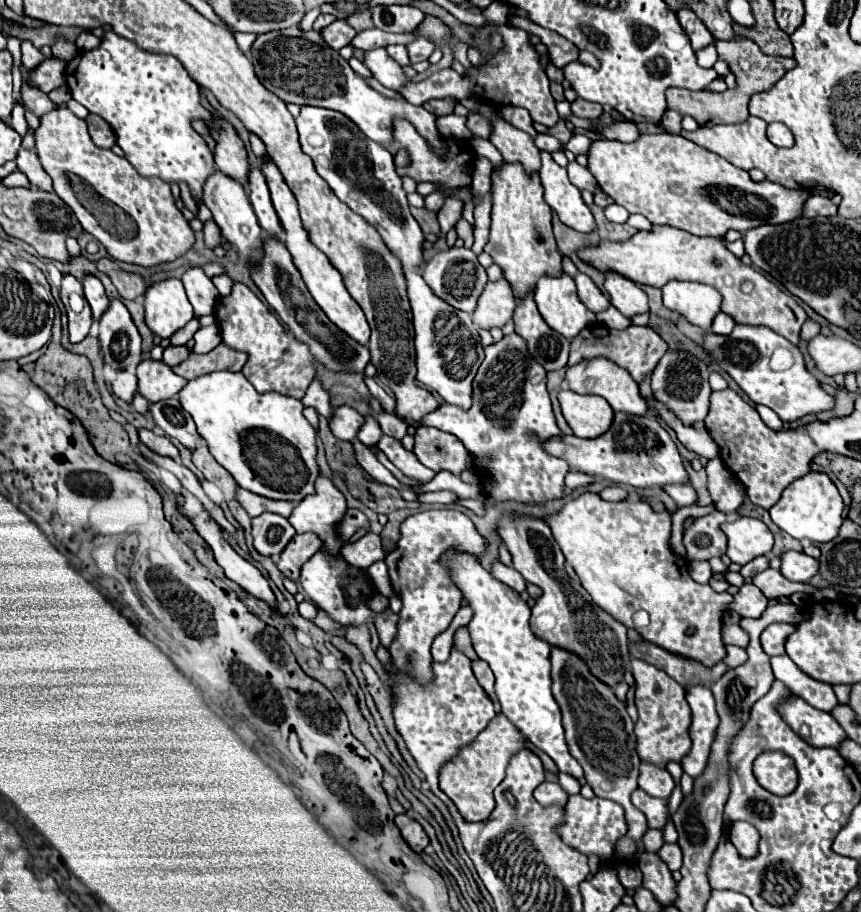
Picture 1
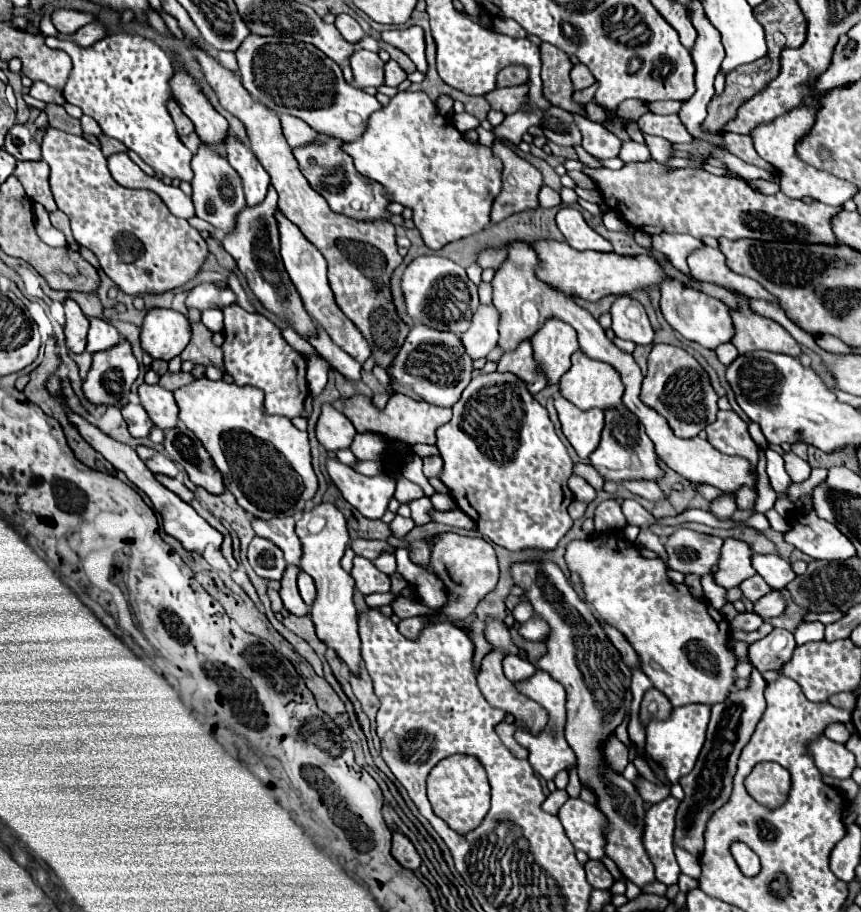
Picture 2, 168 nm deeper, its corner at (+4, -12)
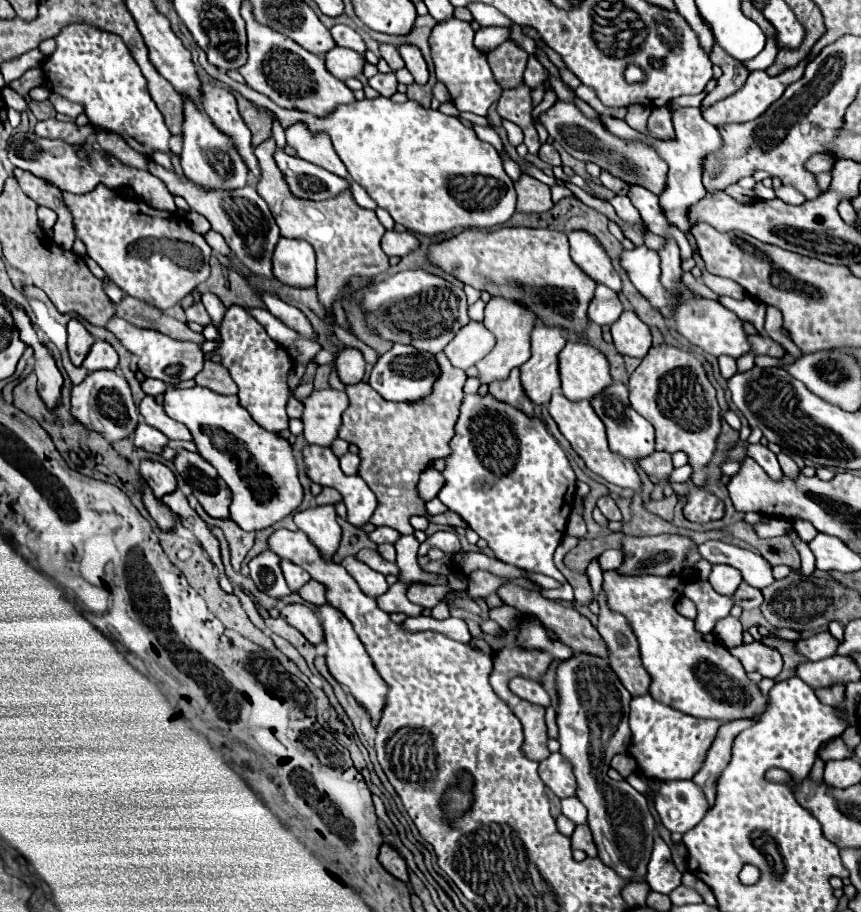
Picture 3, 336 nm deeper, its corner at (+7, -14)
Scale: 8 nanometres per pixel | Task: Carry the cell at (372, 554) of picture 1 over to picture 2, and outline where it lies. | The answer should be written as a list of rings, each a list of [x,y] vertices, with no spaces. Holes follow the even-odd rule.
[[[355,557],[353,559],[353,569],[351,569],[351,577],[355,581],[355,587],[363,593],[389,593],[391,589],[391,579],[381,573],[373,561],[367,561],[365,557]]]

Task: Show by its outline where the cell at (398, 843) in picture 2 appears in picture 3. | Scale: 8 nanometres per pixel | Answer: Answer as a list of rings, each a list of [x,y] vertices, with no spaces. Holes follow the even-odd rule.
[[[382,845],[380,847],[380,855],[378,855],[378,861],[382,863],[382,867],[390,873],[390,875],[394,875],[396,879],[400,879],[400,881],[404,881],[404,883],[408,883],[408,871],[406,871],[406,863],[404,863],[404,859],[398,855],[398,851],[394,849],[394,847],[390,847],[390,845]]]

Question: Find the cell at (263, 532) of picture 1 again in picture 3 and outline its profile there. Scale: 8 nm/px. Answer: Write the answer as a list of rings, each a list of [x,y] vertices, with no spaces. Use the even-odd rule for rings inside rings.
[[[264,551],[250,561],[250,577],[254,585],[272,599],[282,599],[292,593],[280,571],[280,557],[274,551]]]

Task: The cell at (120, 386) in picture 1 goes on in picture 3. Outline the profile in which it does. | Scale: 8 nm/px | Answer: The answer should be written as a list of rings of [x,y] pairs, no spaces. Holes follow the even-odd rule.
[[[140,423],[136,433],[134,433],[134,445],[144,449],[144,451],[150,451],[150,453],[156,453],[160,455],[162,449],[168,445],[168,439],[164,433],[156,431],[154,427],[146,425],[146,423]]]

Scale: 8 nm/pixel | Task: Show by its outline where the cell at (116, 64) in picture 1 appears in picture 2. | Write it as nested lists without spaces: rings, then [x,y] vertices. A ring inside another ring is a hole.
[[[117,33],[117,35],[99,39],[91,47],[79,47],[73,41],[59,40],[52,36],[47,37],[45,43],[52,49],[67,51],[73,61],[71,75],[69,75],[67,85],[63,89],[63,95],[71,105],[77,105],[83,111],[83,115],[93,117],[105,135],[115,137],[127,149],[135,151],[155,171],[157,179],[169,177],[169,179],[179,179],[179,181],[191,183],[193,171],[191,171],[189,163],[193,159],[193,153],[181,143],[181,139],[175,131],[175,125],[171,121],[169,109],[167,109],[167,103],[173,97],[171,95],[171,79],[175,75],[175,69],[171,65],[171,59],[153,41],[139,37],[139,35],[131,35],[131,33]]]

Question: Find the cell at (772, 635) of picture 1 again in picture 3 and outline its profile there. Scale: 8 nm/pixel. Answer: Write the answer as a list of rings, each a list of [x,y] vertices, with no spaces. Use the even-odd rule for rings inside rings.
[[[750,643],[750,645],[738,645],[730,649],[732,655],[736,655],[736,659],[740,659],[742,667],[746,669],[746,673],[750,671],[758,671],[762,677],[774,679],[780,671],[782,671],[782,657],[776,649],[764,645],[764,643]]]

